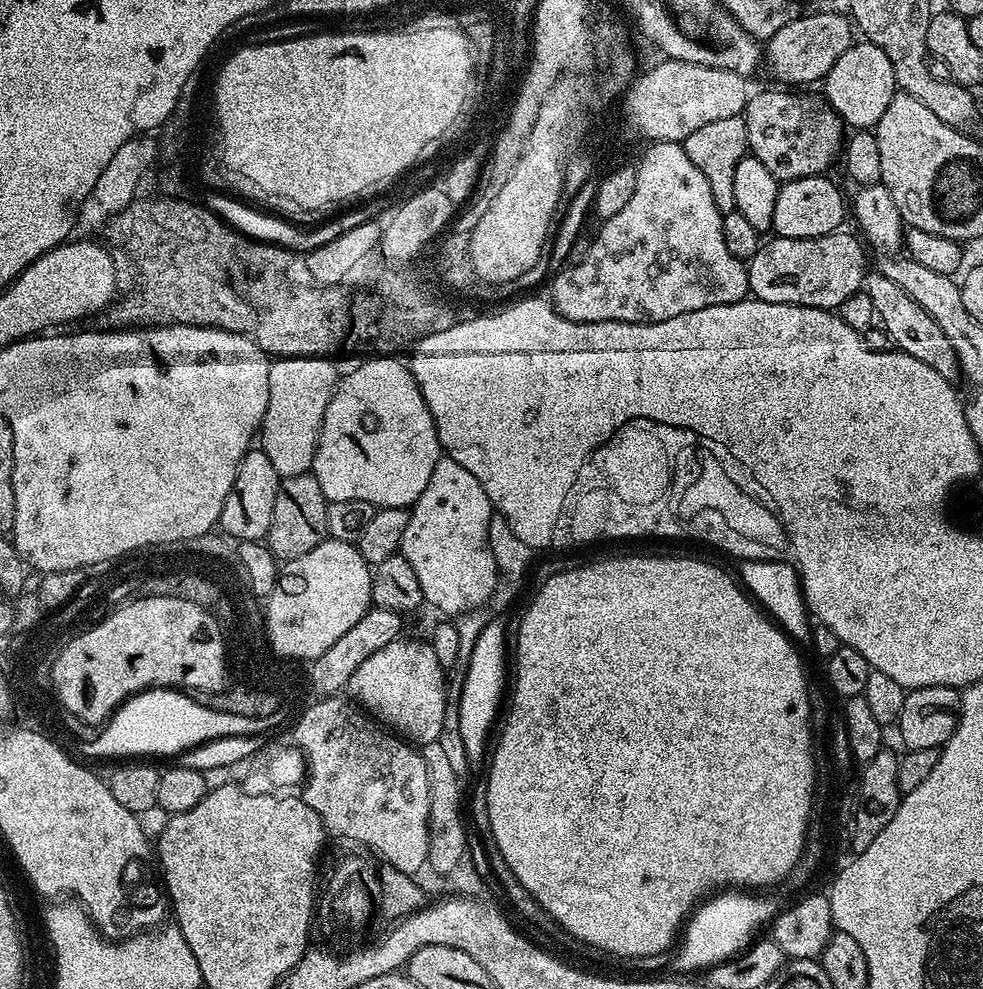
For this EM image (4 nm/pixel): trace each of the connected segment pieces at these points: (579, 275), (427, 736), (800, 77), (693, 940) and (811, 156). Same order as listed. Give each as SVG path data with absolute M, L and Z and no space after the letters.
M657 141L645 148L648 149L640 164L635 165L636 181L630 202L614 218L599 225L600 233L592 236L590 250L578 266L561 267L561 272L551 277L550 303L567 320L579 324L607 320L653 324L678 318L678 314L690 314L690 310L749 299L748 265L726 250L722 238L724 217L718 206L714 206L714 194L710 194L710 182L706 182L702 170L690 162L683 143Z
M401 638L390 642L390 646L382 646L378 654L370 654L370 658L354 670L346 692L381 725L413 745L421 746L444 736L444 719L448 716L444 676L446 669L438 662L431 643Z
M843 11L840 12L812 12L809 16L800 16L800 14L793 15L793 18L790 22L786 22L786 26L782 26L782 30L778 30L778 34L774 34L766 42L766 68L773 72L778 79L781 80L781 85L792 86L788 84L812 84L815 82L823 81L824 77L828 75L830 66L834 66L834 62L838 62L838 58L842 58L842 54L846 54L846 50L851 48L854 43L854 37L852 37L852 32L854 36L854 25L847 15Z
M728 890L703 901L689 917L682 934L681 942L683 936L684 940L676 958L677 966L684 971L681 973L707 971L712 966L739 955L753 943L760 934L760 928L771 923L780 910L780 905L774 899L764 895L766 894Z
M780 90L784 92L760 92L757 94L749 95L747 99L747 104L743 110L744 121L746 122L746 134L748 135L748 150L751 155L758 158L758 162L762 162L762 166L766 166L766 170L770 170L770 174L774 174L774 178L778 182L783 182L786 180L797 180L798 178L806 178L807 176L819 176L821 174L827 173L829 170L828 167L832 163L837 163L838 157L841 155L842 149L845 147L846 143L846 125L843 120L840 119L840 116L835 110L832 109L829 104L827 104L823 99L817 98L815 100L812 96L804 96L799 100L796 96L791 96L791 91Z

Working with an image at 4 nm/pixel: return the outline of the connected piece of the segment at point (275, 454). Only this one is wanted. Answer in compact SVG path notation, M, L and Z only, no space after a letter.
M327 355L320 356L304 356L304 357L282 357L280 359L273 359L270 363L270 399L266 401L266 414L260 423L260 430L258 433L258 447L266 454L266 458L270 458L270 462L274 465L274 470L281 478L286 476L293 476L294 474L302 474L309 471L314 462L314 454L316 453L316 443L320 440L320 427L324 421L326 414L326 406L330 406L330 398L334 394L336 385L340 383L342 375L341 369L336 369L336 364Z

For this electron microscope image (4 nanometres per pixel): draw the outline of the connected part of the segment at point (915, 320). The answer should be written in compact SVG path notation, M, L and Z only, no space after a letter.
M872 270L865 275L862 290L870 294L880 325L899 351L918 358L918 362L926 362L926 366L938 370L938 374L947 380L955 381L961 375L954 346L950 346L950 340L942 334L942 326L938 326L938 322L934 322L934 318L930 318L930 314L926 314L926 310L922 310L922 306L918 306L918 302L914 302L902 286L898 286L898 282L890 282L890 278L883 276L879 270Z

